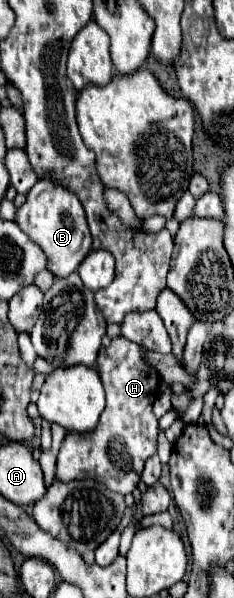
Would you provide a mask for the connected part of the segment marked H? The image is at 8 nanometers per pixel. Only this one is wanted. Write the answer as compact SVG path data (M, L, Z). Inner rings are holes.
M115 336L109 348L101 348L97 356L97 370L107 392L107 406L89 434L67 432L57 454L57 478L61 482L93 478L119 494L131 494L145 466L145 460L157 454L159 422L153 414L153 402L159 394L161 376L145 360L147 348Z

